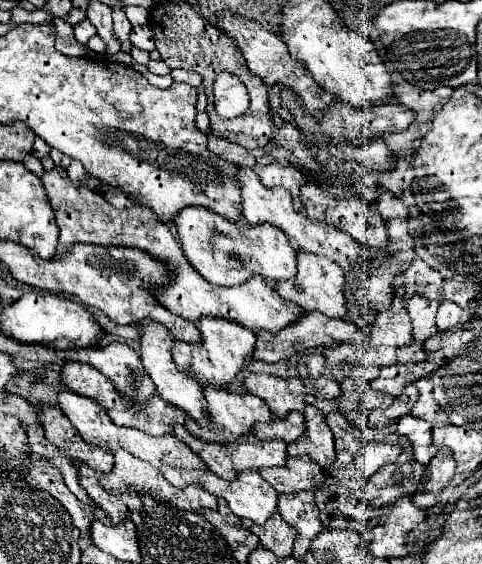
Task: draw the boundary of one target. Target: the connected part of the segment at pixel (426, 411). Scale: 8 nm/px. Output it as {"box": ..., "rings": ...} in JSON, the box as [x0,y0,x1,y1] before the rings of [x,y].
{"box":[412,378,440,420],"rings":[[[422,378],[416,386],[418,386],[418,390],[420,390],[420,400],[416,402],[412,414],[414,414],[416,418],[432,420],[434,414],[440,412],[440,406],[438,406],[438,404],[434,402],[434,398],[432,398],[432,390],[434,390],[434,386],[432,386],[430,378]]]}

